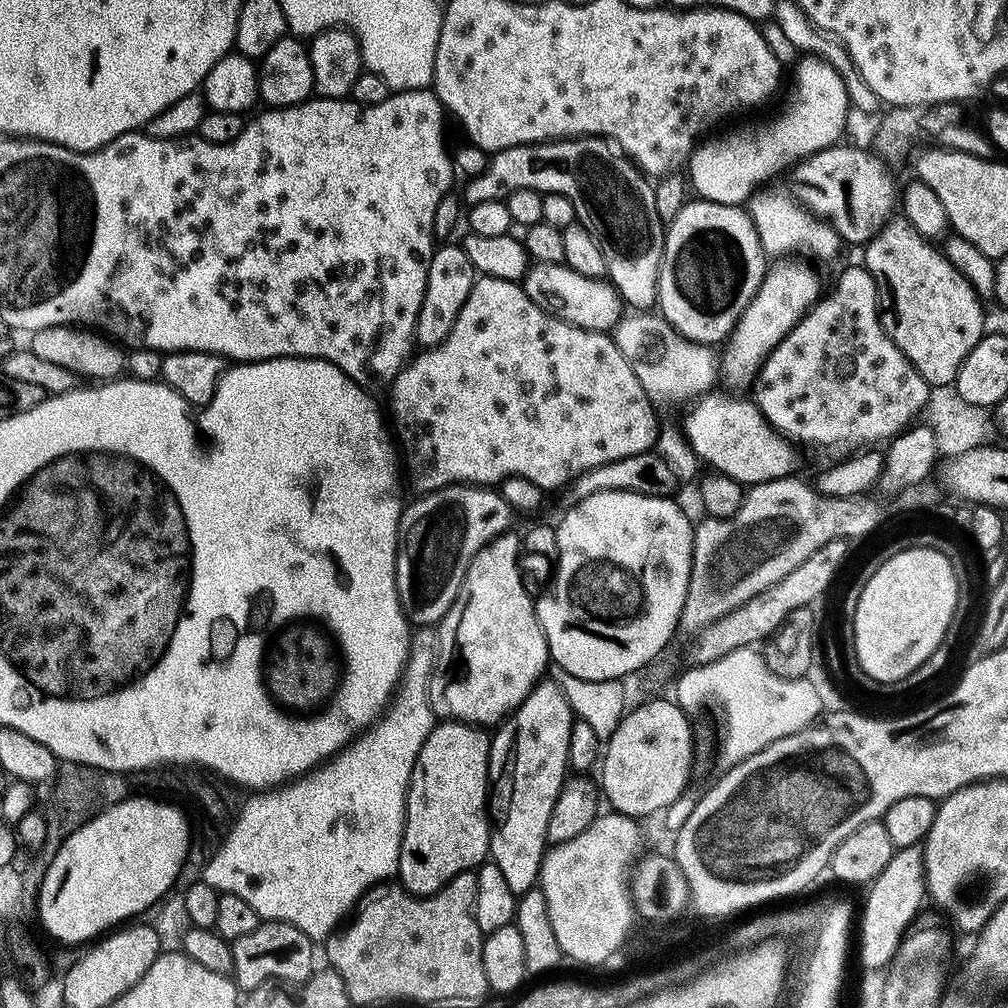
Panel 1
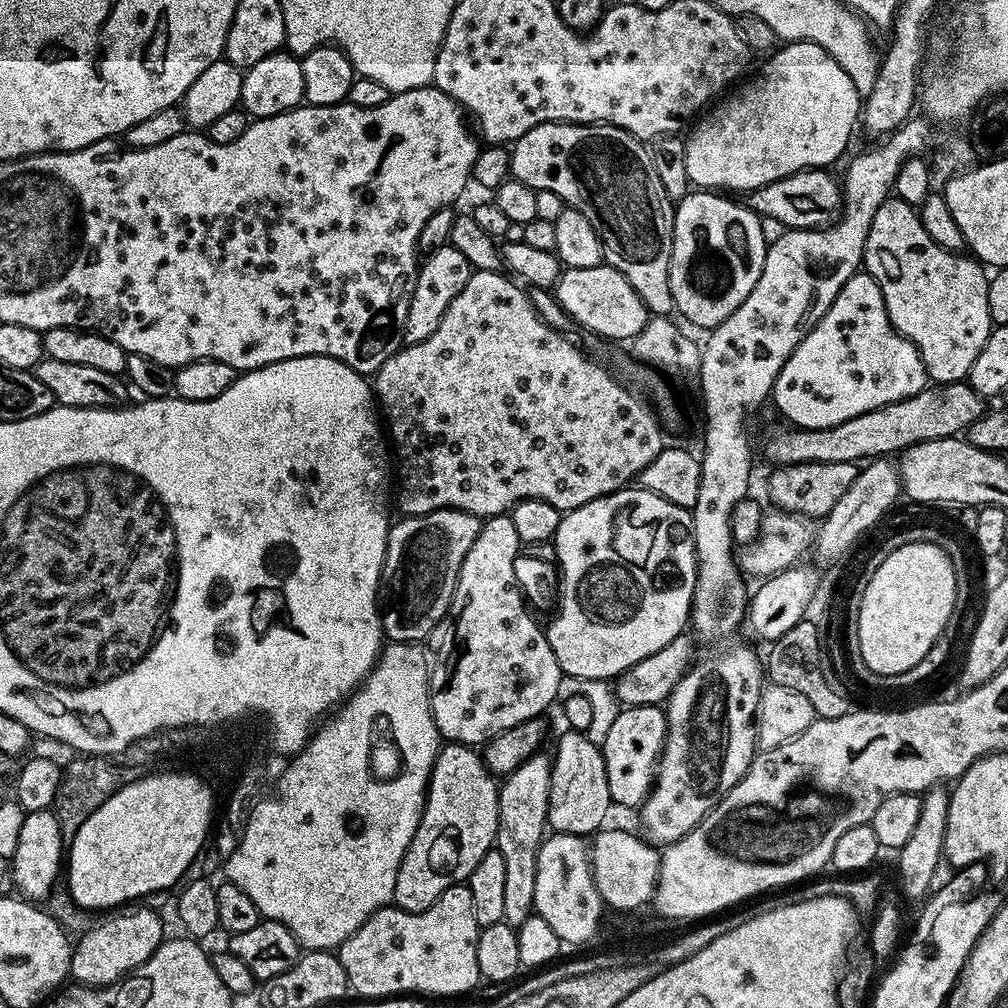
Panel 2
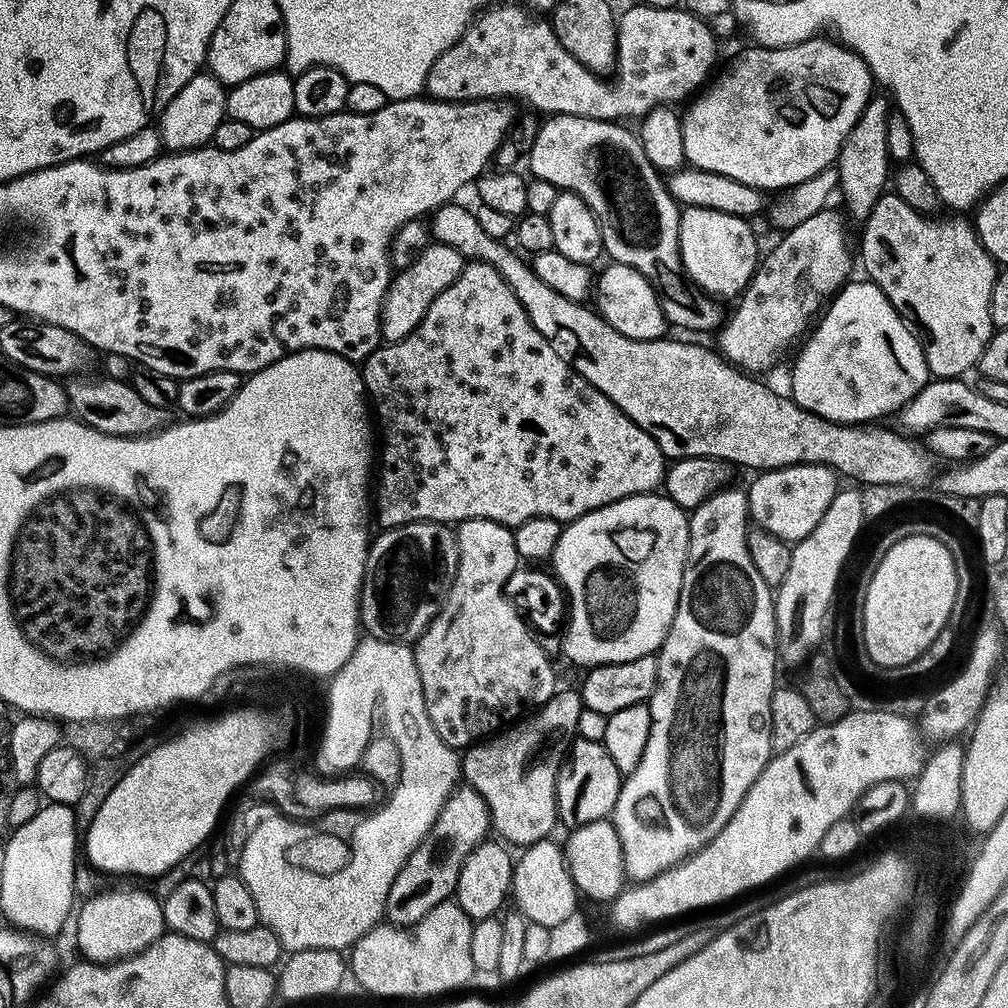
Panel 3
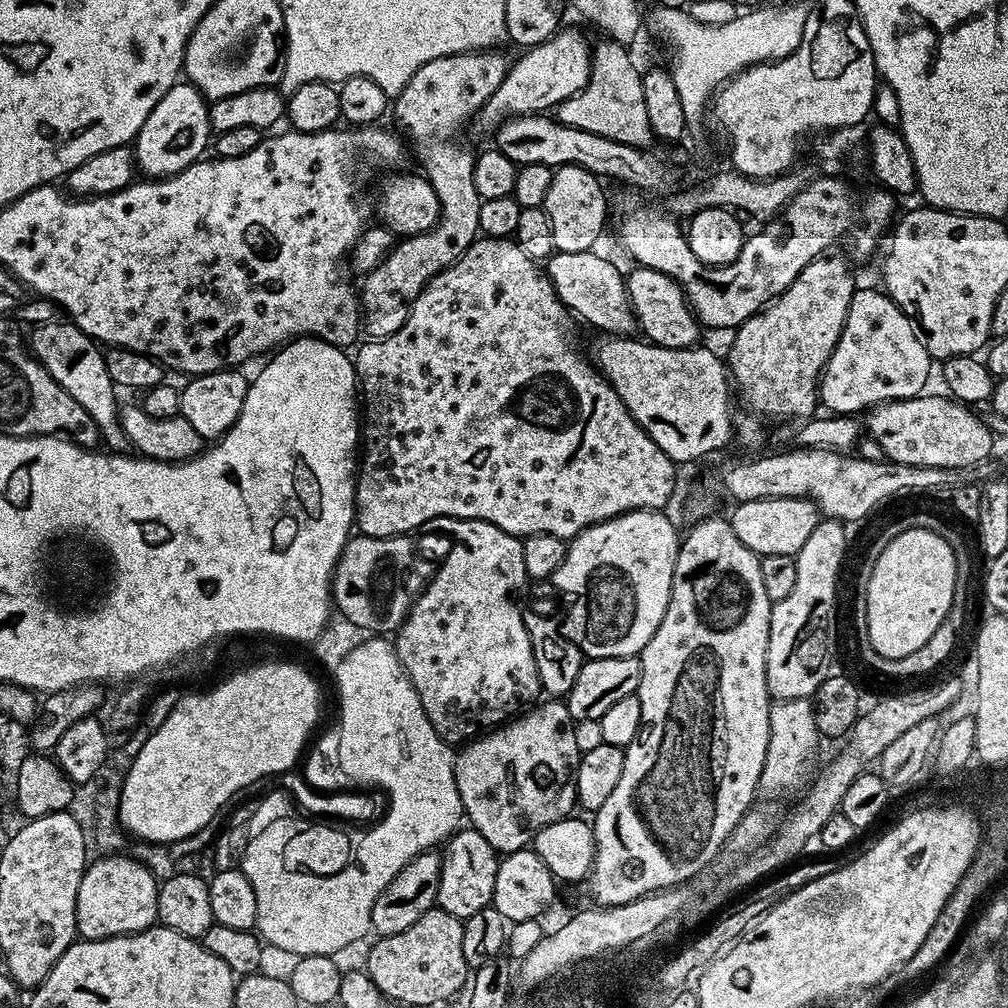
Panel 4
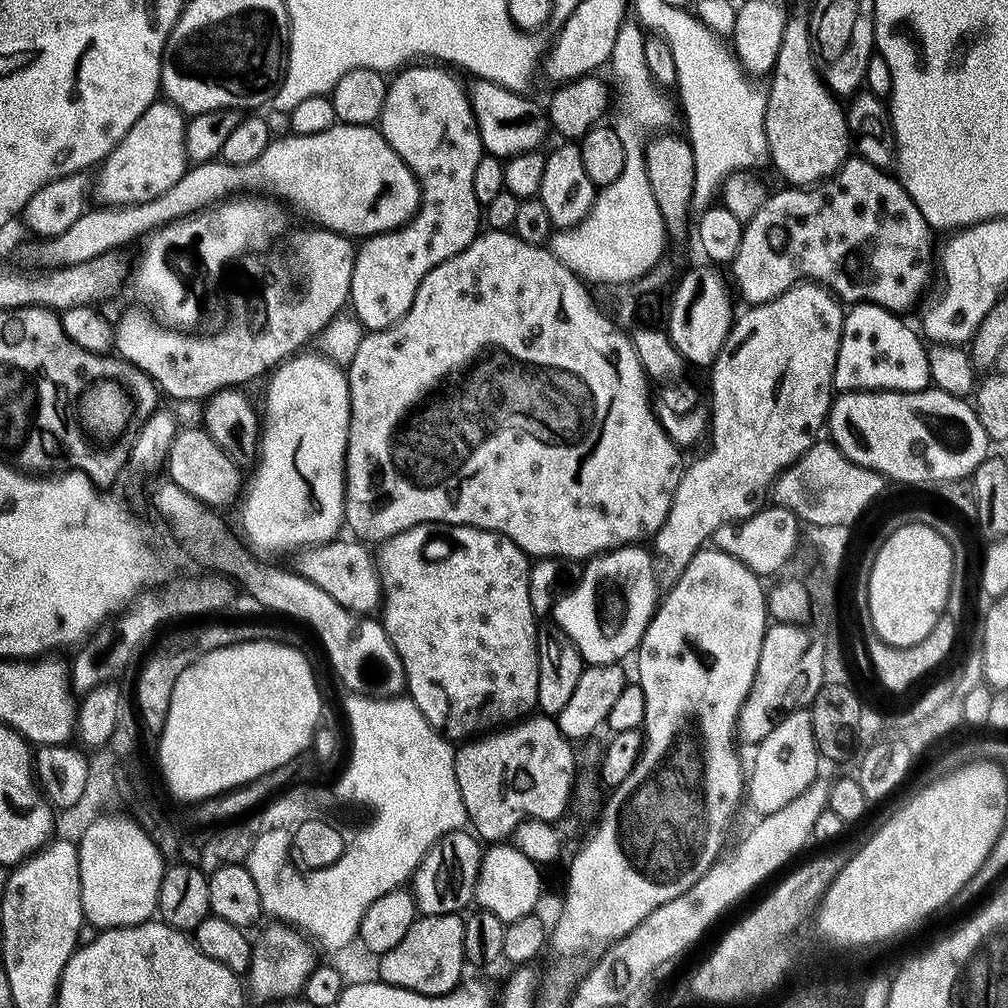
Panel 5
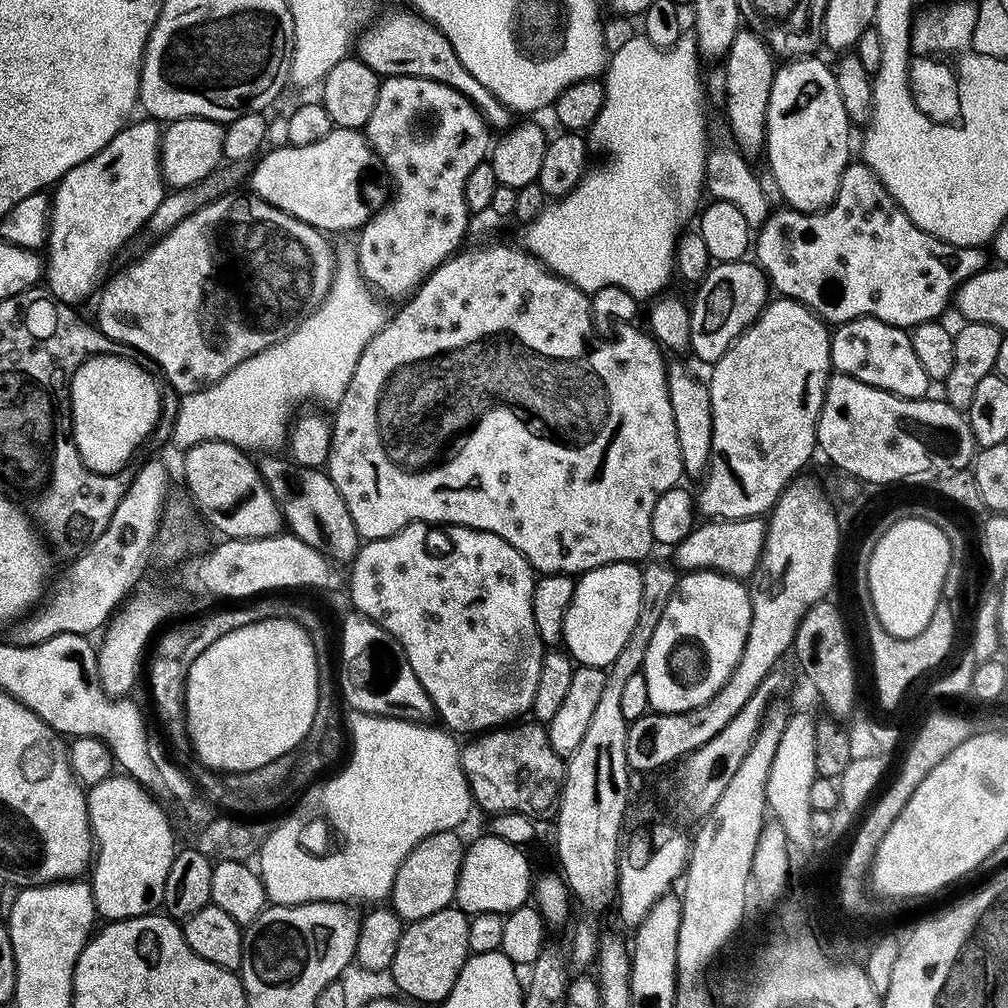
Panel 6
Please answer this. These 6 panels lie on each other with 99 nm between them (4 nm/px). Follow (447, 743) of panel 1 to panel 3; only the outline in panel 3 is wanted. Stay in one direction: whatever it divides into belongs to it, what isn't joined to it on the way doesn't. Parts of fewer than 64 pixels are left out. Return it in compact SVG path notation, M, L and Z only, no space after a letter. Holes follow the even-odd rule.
M468 785L457 787L443 804L434 826L403 864L390 886L385 919L391 924L408 927L418 923L441 901L449 899L455 891L466 857L487 839L490 829L488 804L482 796Z

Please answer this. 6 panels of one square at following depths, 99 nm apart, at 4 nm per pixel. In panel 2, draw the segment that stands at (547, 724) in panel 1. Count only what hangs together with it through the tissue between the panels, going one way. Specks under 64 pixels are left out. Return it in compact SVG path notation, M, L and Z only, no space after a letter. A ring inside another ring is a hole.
M533 754L528 757L528 759L523 760L513 772L507 773L503 777L502 783L499 785L499 803L500 803L500 817L497 822L497 834L495 840L495 851L502 854L502 862L506 865L506 883L505 883L505 899L504 899L504 909L502 914L504 915L504 920L510 925L511 928L519 928L522 922L526 922L528 916L533 915L536 903L534 902L534 881L538 878L538 850L540 845L544 843L546 839L546 829L548 828L548 799L550 798L550 774L552 773L552 762L551 759L546 755L540 756L541 754Z

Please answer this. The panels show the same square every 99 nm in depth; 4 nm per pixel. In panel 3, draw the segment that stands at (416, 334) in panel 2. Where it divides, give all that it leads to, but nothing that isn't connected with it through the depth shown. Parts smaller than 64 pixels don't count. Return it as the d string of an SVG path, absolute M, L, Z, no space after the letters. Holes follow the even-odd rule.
M429 243L418 258L410 266L399 269L393 275L392 284L388 287L388 293L384 299L384 305L380 311L380 335L389 344L406 338L422 322L424 315L430 310L430 304L462 274L466 261L458 250L454 250L445 244Z

